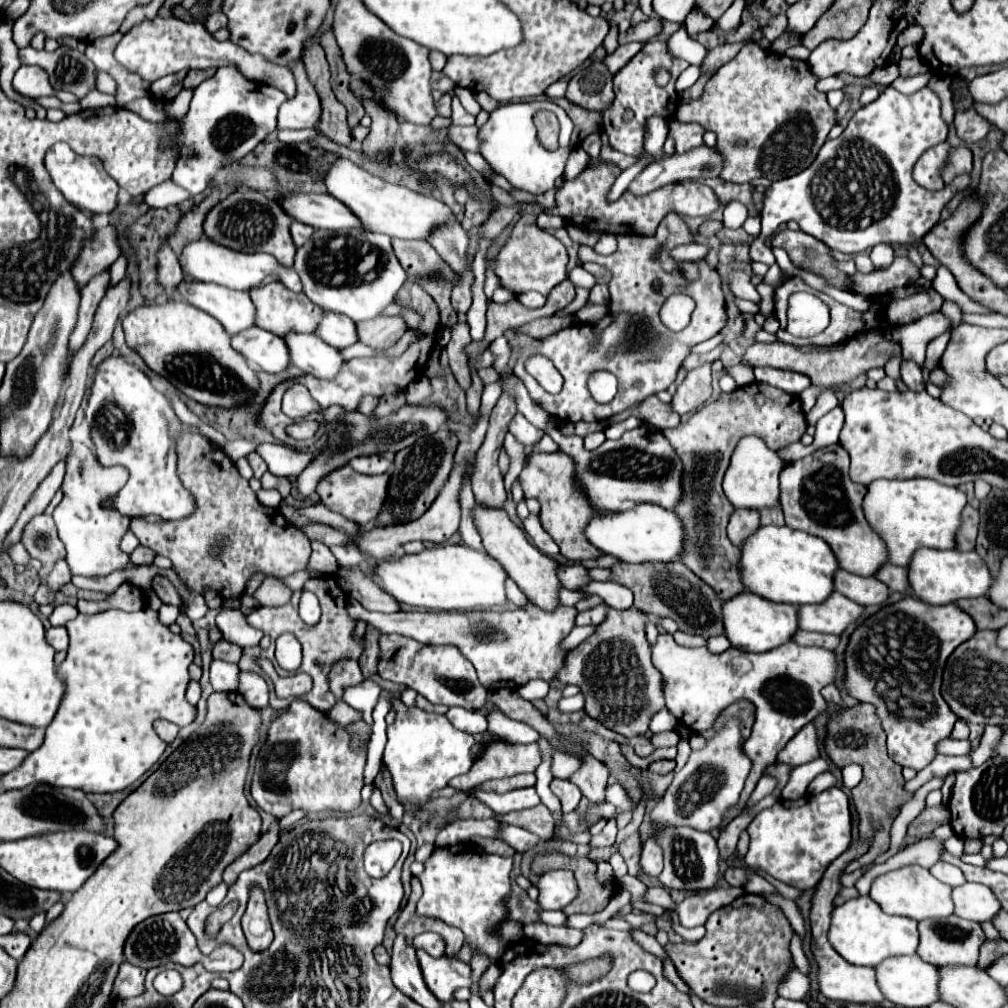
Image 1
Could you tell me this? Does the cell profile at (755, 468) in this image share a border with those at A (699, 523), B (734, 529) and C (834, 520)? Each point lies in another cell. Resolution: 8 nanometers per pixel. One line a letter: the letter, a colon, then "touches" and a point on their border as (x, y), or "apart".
A: touches (729, 463)
B: touches (748, 508)
C: touches (778, 485)

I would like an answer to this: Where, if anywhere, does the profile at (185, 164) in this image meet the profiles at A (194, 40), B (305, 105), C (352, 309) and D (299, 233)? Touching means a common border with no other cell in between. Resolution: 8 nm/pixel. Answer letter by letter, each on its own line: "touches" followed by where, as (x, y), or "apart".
A: touches (253, 80)
B: touches (277, 113)
C: apart
D: apart

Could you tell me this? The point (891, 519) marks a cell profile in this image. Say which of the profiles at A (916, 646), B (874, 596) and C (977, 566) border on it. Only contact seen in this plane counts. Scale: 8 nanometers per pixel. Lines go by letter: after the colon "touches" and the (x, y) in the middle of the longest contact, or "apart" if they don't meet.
A: apart
B: apart
C: touches (928, 547)

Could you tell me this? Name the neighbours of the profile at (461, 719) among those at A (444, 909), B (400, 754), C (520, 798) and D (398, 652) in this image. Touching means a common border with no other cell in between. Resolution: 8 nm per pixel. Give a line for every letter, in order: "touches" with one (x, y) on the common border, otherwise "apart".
A: apart
B: touches (454, 725)
C: apart
D: touches (462, 707)

